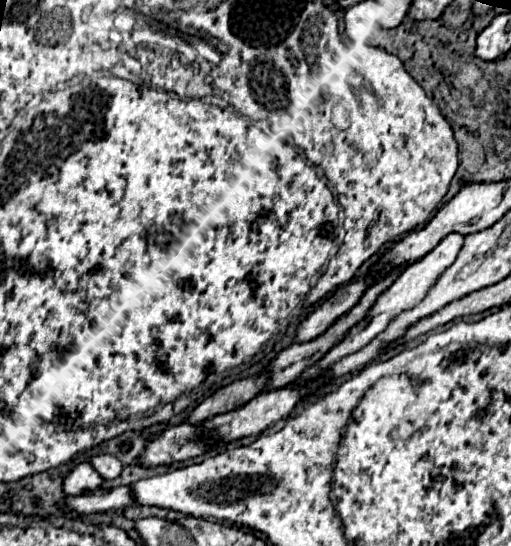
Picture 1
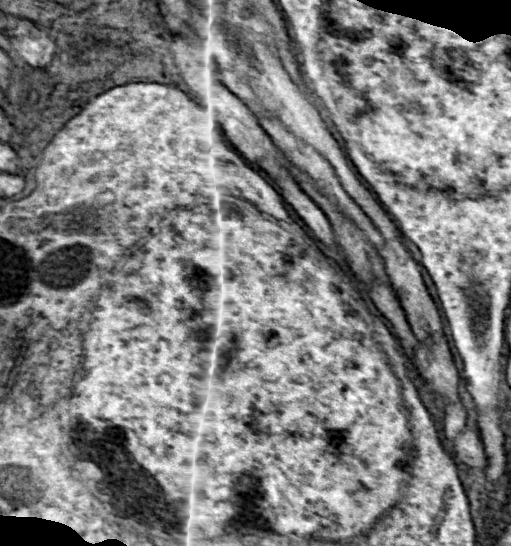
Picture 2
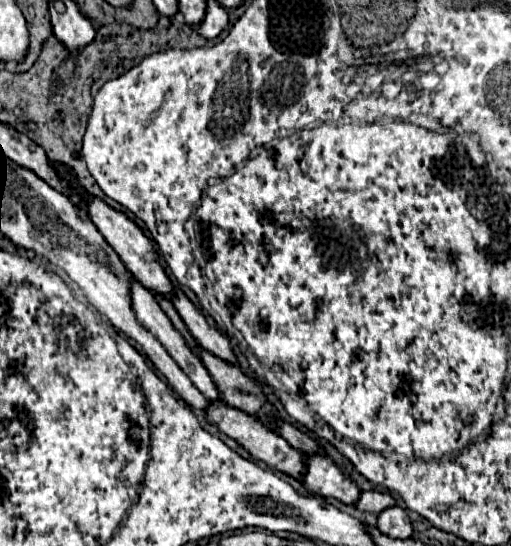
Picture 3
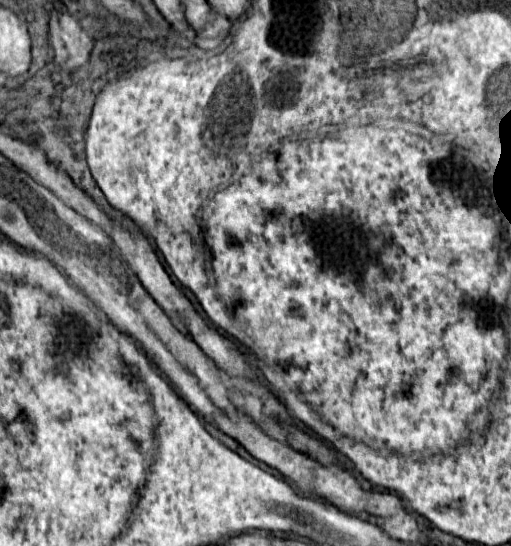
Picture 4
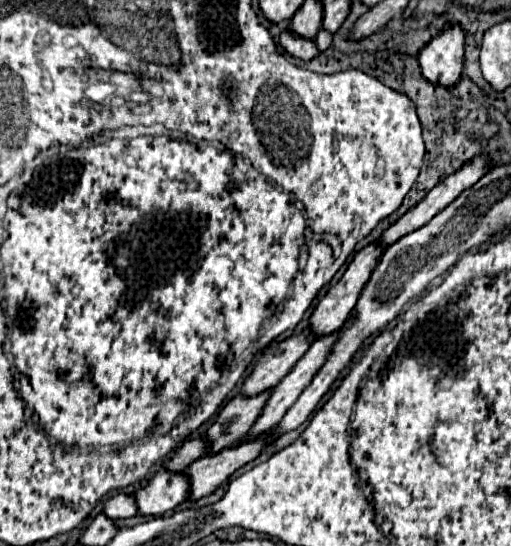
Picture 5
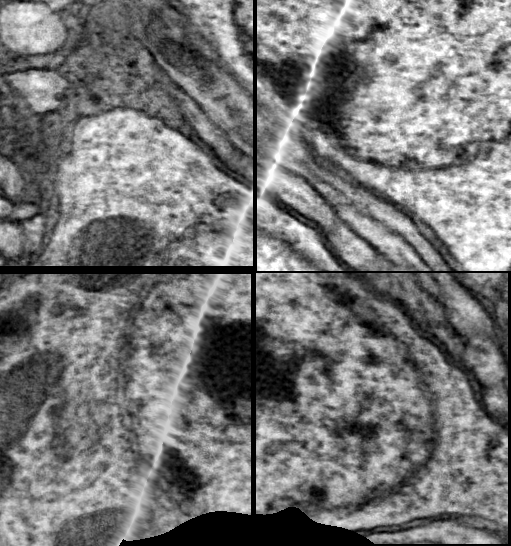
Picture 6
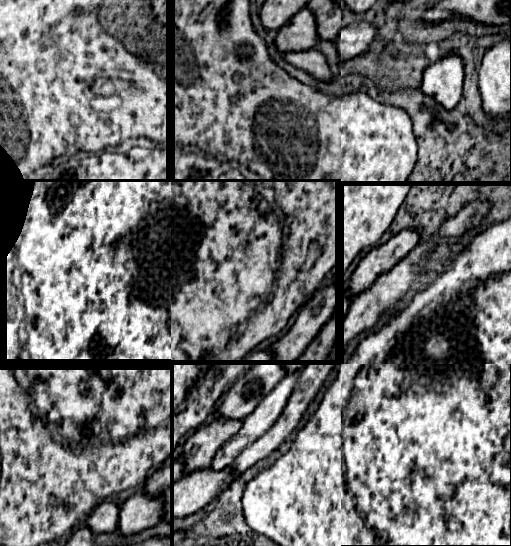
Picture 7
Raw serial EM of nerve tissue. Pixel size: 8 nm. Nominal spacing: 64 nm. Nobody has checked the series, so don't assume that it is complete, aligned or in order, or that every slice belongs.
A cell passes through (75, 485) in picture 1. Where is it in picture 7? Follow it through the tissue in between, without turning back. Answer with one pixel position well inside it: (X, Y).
(82, 545)

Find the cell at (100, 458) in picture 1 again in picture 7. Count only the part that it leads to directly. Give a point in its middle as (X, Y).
(107, 519)

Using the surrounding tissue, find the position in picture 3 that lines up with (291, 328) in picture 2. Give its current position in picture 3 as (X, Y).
(306, 320)

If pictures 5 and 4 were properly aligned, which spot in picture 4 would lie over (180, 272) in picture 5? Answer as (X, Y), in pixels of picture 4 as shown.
(330, 272)

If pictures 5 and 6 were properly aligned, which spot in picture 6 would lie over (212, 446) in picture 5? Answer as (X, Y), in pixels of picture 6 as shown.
(429, 303)

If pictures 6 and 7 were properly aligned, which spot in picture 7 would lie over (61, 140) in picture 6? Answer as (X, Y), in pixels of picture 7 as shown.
(391, 87)

